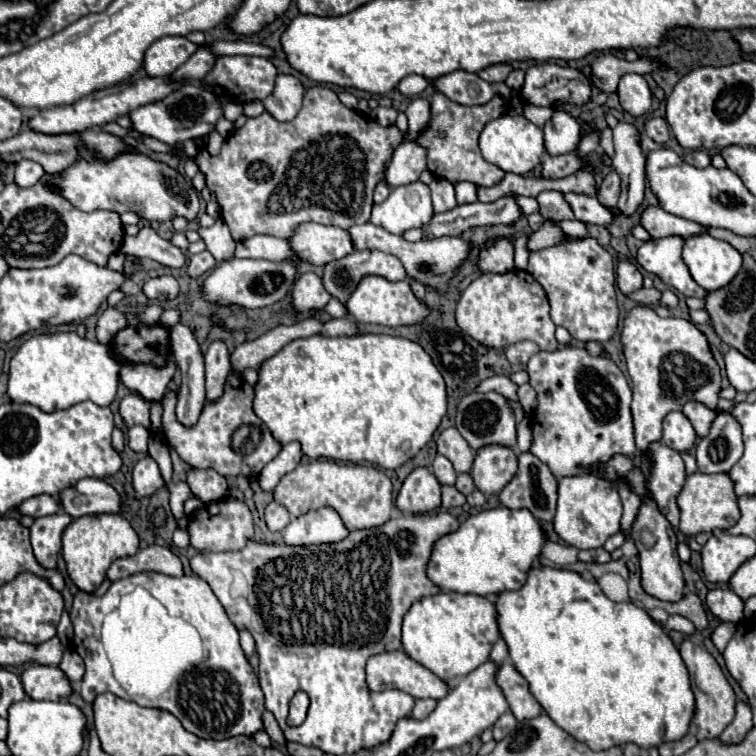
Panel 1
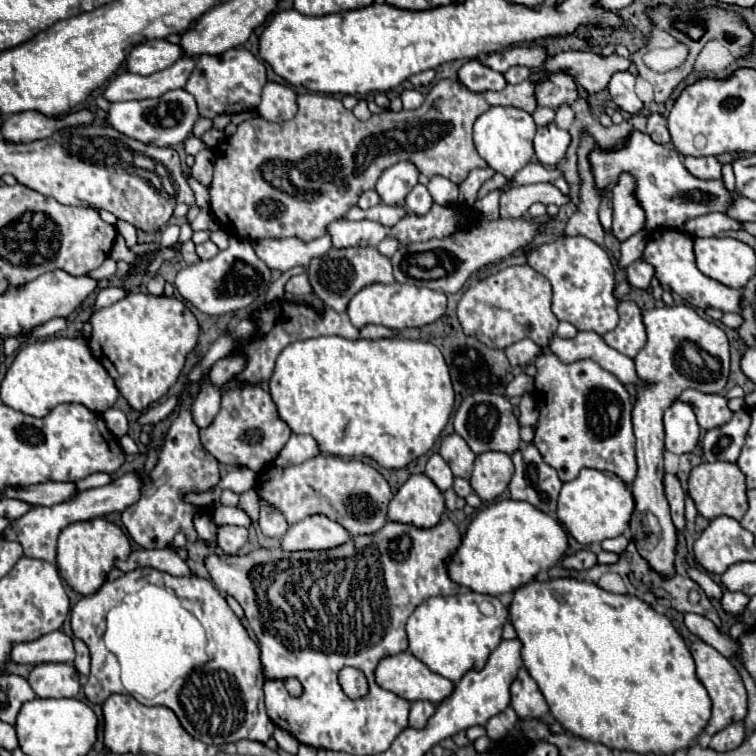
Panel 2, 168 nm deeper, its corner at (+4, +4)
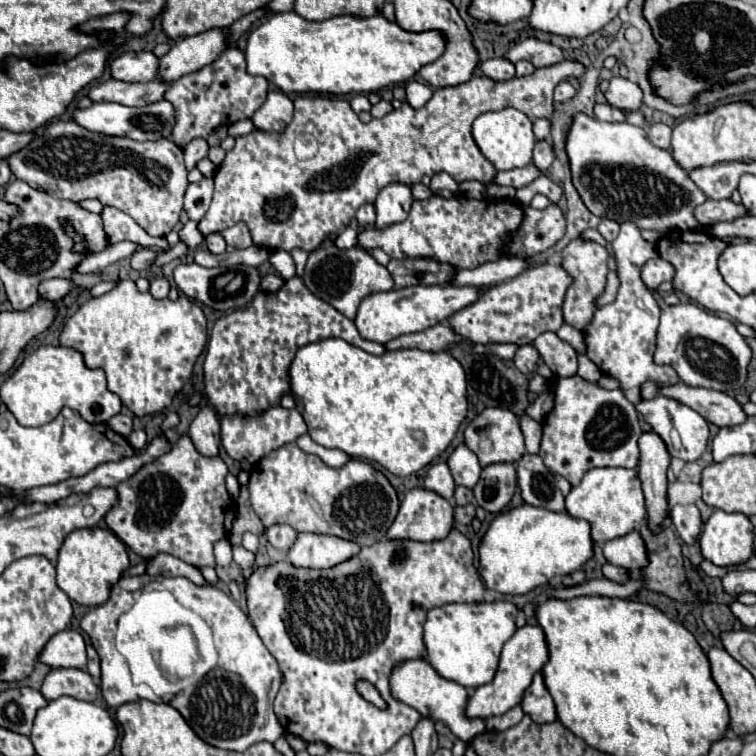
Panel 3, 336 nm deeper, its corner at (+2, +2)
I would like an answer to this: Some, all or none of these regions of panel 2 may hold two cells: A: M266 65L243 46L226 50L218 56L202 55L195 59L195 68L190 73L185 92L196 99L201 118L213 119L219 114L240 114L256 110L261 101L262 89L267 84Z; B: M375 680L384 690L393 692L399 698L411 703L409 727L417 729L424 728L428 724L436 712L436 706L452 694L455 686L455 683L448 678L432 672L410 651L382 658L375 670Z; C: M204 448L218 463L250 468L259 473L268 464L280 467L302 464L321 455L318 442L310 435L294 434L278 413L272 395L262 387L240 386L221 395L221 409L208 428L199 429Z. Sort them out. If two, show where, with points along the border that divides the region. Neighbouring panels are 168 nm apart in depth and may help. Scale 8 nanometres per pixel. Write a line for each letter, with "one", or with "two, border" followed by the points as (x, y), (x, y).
A: one
B: two, border (411, 703), (427, 700), (435, 706)
C: two, border (293, 433), (272, 460), (273, 462)

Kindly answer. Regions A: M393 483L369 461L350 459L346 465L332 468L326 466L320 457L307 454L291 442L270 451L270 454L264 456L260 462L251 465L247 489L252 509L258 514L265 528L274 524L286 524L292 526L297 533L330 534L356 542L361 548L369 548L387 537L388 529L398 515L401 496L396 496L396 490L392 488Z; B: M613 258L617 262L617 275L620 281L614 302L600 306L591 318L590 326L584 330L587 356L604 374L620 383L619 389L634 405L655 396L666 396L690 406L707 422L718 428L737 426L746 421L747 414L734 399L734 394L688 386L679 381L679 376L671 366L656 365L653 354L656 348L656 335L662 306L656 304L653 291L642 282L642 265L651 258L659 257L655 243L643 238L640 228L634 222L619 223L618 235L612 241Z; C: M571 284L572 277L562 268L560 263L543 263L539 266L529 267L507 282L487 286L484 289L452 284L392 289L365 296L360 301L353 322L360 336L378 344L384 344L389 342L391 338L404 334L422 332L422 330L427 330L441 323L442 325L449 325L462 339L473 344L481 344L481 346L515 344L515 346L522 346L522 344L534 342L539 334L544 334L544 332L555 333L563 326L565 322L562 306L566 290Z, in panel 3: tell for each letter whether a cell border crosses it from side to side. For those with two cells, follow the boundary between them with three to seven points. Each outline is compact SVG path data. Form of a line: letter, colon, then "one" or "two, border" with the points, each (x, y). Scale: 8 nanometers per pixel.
A: one
B: two, border (679, 381), (667, 385), (658, 384), (653, 380), (644, 381), (639, 389), (641, 400)
C: two, border (481, 289), (473, 301), (458, 309), (446, 323)

